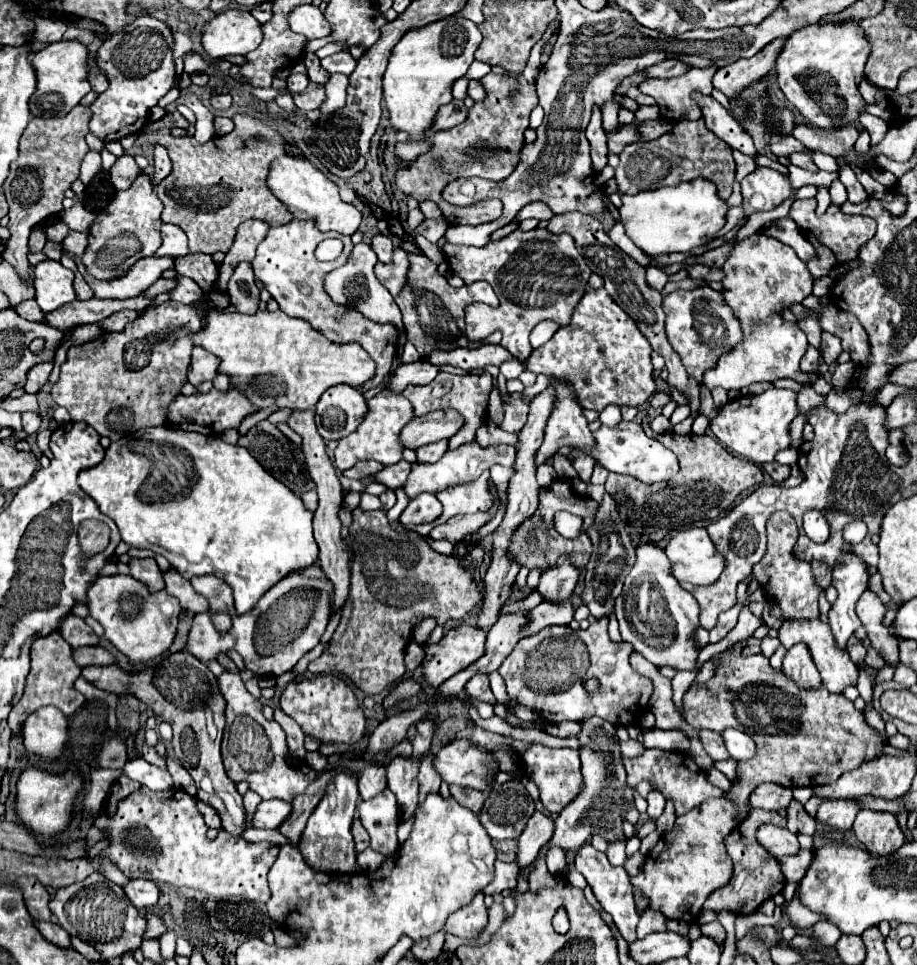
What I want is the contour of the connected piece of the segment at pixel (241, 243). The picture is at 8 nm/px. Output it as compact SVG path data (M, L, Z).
M244 221L238 227L238 235L236 241L230 249L230 253L226 255L224 263L220 265L220 275L218 275L218 287L226 289L228 279L232 277L234 267L238 267L240 263L252 263L256 257L256 247L258 243L266 237L268 233L268 225L264 221Z

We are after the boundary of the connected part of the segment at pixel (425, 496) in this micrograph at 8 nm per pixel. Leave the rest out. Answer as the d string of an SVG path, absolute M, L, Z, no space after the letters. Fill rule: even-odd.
M420 493L416 499L410 499L408 507L400 515L400 523L418 525L432 523L442 515L442 503L432 493Z

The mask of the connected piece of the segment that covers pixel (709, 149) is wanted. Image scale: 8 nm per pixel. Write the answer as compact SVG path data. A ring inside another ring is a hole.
M704 119L680 121L672 127L670 133L662 135L656 141L628 143L620 153L620 163L614 173L620 195L634 195L664 185L678 185L682 181L692 181L696 177L712 179L722 199L730 197L732 183L736 177L736 163L732 157L732 149L712 131L708 131Z

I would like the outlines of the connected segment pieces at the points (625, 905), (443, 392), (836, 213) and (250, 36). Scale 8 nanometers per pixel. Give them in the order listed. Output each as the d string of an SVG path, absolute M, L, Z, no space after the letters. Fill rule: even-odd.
M586 843L584 847L580 847L576 851L576 859L574 859L574 865L576 869L586 877L588 885L592 887L596 899L600 901L602 909L606 913L612 915L618 931L622 933L622 937L630 943L636 939L636 925L638 925L638 917L640 917L640 911L636 909L636 903L634 903L634 893L632 893L632 885L630 885L630 879L628 879L628 873L624 871L624 867L612 867L606 859L604 853L596 851L590 843Z
M436 375L436 379L428 385L422 387L406 387L404 389L404 397L410 399L410 403L414 405L416 415L424 415L436 409L456 409L464 415L466 423L464 427L458 431L458 435L450 437L450 449L456 449L464 443L472 443L476 439L476 429L486 421L486 403L488 403L488 393L492 387L492 375L488 377L460 377L460 375Z
M796 199L790 211L790 217L800 225L806 233L808 241L816 249L816 257L810 259L806 265L814 279L826 277L832 267L848 263L858 257L858 251L864 243L868 243L876 233L876 221L864 215L844 215L838 205L830 205L822 217L816 215L816 199Z
M226 9L224 13L218 13L204 27L202 35L202 45L212 59L254 51L260 41L260 23L250 15L250 11L242 9Z

